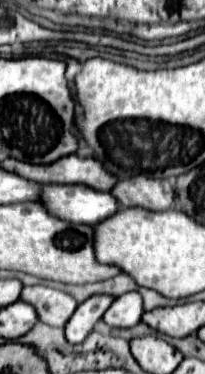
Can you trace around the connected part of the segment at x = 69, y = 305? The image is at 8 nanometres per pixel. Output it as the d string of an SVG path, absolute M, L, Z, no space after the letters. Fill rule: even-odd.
M44 285L24 287L20 293L20 301L30 303L36 309L38 321L50 327L64 327L78 307L78 303L68 293Z

